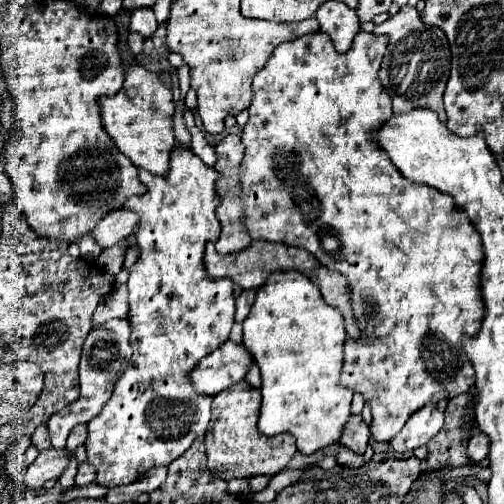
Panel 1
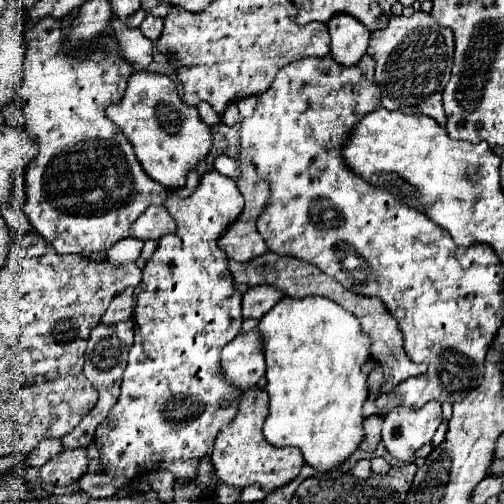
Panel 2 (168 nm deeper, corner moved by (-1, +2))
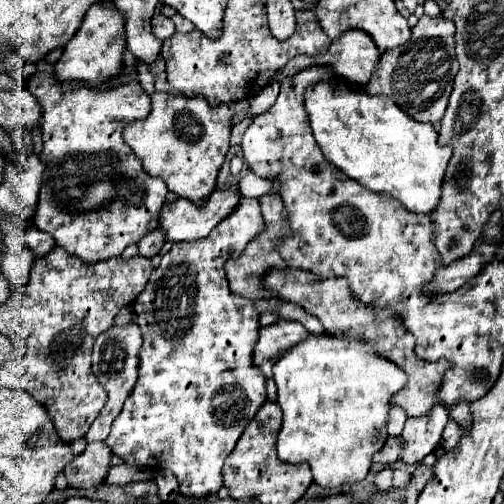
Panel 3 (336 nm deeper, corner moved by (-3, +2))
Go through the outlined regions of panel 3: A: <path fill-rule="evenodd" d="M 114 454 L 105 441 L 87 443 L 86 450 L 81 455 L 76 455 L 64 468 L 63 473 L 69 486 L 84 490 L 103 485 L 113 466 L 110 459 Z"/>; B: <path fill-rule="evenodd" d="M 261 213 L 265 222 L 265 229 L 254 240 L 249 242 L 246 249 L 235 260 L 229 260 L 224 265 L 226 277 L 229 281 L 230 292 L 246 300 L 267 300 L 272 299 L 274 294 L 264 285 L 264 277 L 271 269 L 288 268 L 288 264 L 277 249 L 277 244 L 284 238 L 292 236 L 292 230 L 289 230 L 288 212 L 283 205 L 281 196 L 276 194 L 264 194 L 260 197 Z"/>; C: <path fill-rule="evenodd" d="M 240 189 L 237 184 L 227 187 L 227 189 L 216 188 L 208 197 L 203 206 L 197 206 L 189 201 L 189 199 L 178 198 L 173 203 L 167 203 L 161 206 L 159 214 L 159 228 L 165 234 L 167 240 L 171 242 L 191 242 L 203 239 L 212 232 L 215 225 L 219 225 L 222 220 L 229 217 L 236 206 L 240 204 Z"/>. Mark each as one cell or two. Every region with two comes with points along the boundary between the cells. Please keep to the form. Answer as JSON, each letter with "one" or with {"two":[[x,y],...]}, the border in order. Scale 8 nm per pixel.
{"A":"one","B":"one","C":"one"}

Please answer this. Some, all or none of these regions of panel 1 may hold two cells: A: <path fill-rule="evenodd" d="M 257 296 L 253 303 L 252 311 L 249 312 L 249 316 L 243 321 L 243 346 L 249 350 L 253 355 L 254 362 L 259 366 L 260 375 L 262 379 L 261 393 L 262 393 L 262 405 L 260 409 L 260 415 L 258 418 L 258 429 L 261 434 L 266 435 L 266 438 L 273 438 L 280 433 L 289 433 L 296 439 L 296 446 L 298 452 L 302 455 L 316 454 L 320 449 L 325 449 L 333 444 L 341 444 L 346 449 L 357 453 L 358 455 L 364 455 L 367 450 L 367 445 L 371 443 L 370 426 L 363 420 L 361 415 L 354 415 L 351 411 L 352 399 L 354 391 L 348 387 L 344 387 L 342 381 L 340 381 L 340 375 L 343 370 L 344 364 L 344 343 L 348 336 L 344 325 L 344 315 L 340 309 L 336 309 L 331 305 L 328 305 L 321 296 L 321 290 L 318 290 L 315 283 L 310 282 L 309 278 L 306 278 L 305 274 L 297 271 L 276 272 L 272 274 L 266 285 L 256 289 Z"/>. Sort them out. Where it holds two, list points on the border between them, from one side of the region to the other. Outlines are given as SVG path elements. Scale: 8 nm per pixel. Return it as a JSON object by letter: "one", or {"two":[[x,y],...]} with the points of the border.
{"A":{"two":[[352,414],[344,426],[339,440],[340,443]]}}

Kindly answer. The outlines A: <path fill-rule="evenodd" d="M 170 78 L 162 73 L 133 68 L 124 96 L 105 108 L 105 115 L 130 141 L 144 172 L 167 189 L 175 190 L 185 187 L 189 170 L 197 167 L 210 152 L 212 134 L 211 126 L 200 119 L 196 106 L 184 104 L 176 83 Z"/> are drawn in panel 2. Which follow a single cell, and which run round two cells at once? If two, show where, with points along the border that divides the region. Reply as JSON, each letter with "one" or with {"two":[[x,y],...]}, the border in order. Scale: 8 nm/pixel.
{"A":"one"}

